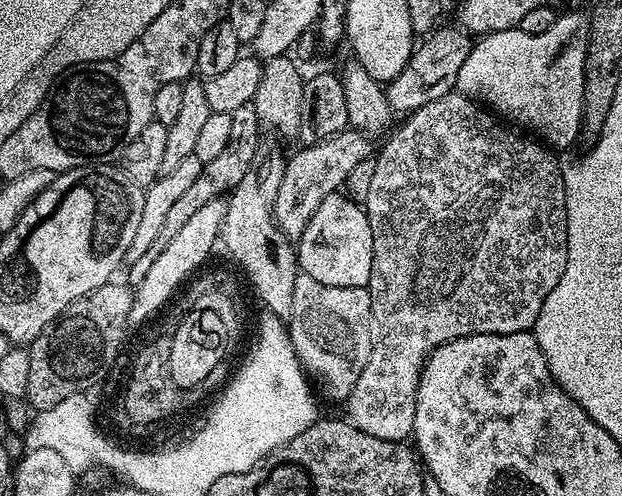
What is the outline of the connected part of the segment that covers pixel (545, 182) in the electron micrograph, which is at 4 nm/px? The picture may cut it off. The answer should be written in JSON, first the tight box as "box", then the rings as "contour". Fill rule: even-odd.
{"box":[345,91,567,442],"contour":[[[458,91],[437,98],[437,102],[429,102],[429,106],[421,106],[404,120],[407,121],[386,137],[388,140],[384,142],[379,156],[377,152],[374,157],[375,169],[369,186],[369,198],[365,202],[369,226],[373,230],[373,266],[369,285],[373,339],[369,362],[365,362],[365,370],[361,370],[357,382],[351,388],[351,393],[345,399],[347,405],[345,416],[354,428],[365,434],[373,434],[373,438],[400,442],[406,441],[413,433],[413,418],[417,410],[415,395],[423,367],[431,357],[431,352],[437,350],[437,346],[462,336],[513,334],[534,329],[537,314],[541,314],[541,306],[545,298],[549,298],[549,290],[553,290],[553,286],[557,286],[557,281],[561,279],[561,274],[565,274],[567,261],[567,211],[563,168],[555,161],[556,153],[550,147],[500,122],[486,107],[480,106],[467,96],[459,95]]]}

